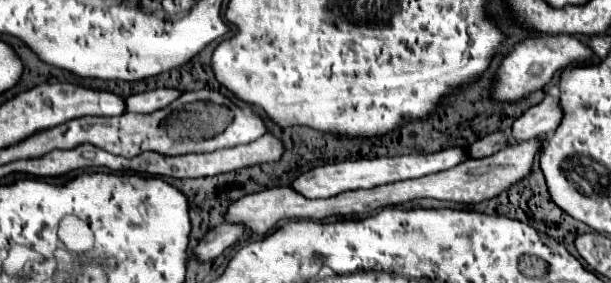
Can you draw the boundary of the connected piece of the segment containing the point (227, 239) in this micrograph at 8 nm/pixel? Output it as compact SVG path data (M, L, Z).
M220 223L212 231L204 235L204 239L198 243L194 253L200 261L210 261L222 255L222 251L230 245L234 245L242 235L246 233L246 227L242 223Z

